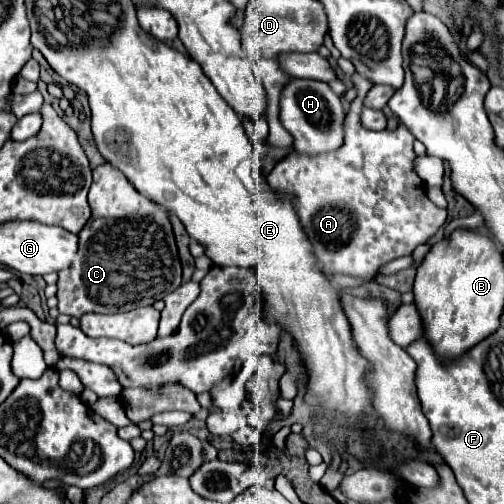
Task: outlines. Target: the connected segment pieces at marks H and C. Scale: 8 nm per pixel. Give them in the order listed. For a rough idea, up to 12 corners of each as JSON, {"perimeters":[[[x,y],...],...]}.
{"perimeters":[[[294,78],[280,118],[294,150],[344,142],[344,106],[326,82]],[[110,164],[58,272],[80,318],[152,306],[182,282],[168,212]]]}

